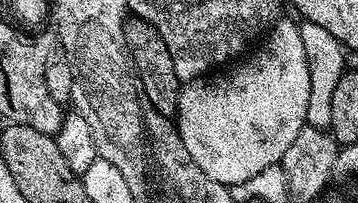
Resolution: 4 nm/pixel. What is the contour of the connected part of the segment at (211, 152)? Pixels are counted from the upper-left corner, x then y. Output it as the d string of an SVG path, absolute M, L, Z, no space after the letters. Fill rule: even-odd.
M282 17L236 65L182 86L177 92L175 126L187 153L191 153L195 165L199 165L207 177L226 185L242 183L255 177L255 173L263 173L263 169L280 164L291 141L295 141L307 126L309 94L311 73L307 70L307 53L303 49L303 39L299 37L299 26L288 17Z

